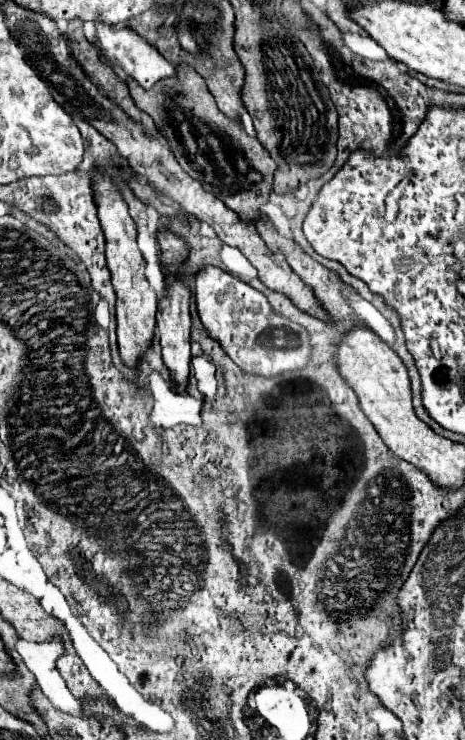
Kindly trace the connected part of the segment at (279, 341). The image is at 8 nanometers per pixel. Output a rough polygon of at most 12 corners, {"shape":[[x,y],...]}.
{"shape":[[218,267],[196,275],[210,337],[242,371],[306,367],[304,327]]}

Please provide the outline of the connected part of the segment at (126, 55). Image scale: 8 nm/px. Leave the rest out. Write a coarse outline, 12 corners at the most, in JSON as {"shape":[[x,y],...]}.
{"shape":[[96,23],[102,53],[144,89],[176,67],[132,29]]}

